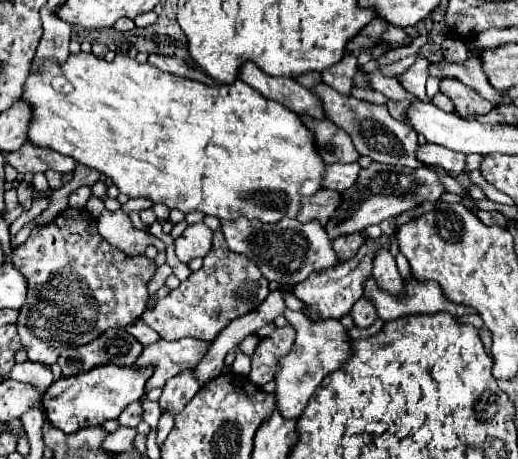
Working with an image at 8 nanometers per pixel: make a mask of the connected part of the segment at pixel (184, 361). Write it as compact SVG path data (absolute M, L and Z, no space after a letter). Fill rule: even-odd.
M177 339L177 341L157 341L147 345L135 367L153 367L153 375L145 383L145 393L153 387L163 387L167 379L177 375L179 371L193 369L209 349L209 343L201 343L199 339Z

